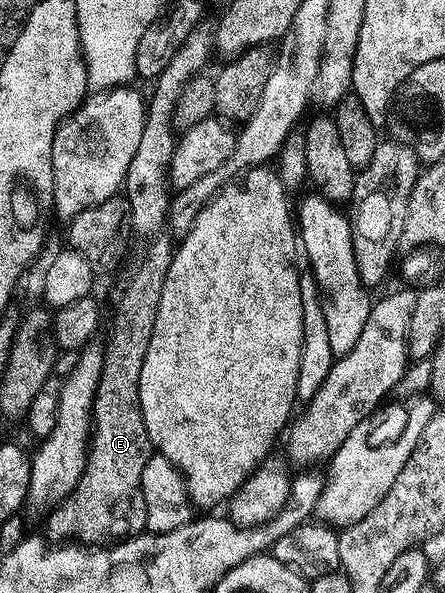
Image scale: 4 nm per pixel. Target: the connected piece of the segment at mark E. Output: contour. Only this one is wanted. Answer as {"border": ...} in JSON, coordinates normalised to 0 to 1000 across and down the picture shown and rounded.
{"border":[[[447,44],[420,57],[411,78],[393,84],[393,98],[375,105],[366,125],[357,125],[342,137],[344,164],[337,160],[326,184],[321,228],[303,266],[294,266],[294,280],[285,280],[285,293],[276,312],[276,329],[290,339],[290,376],[297,390],[317,398],[344,398],[326,411],[317,433],[299,445],[299,454],[281,465],[281,481],[254,513],[254,541],[243,541],[245,568],[236,573],[236,587],[227,594],[227,629],[222,651],[213,658],[209,680],[209,715],[200,764],[191,779],[191,791],[169,821],[126,852],[128,857],[110,870],[99,895],[108,909],[119,914],[180,914],[202,921],[236,921],[247,914],[270,912],[274,907],[315,904],[328,895],[330,847],[321,847],[321,786],[330,786],[335,771],[346,767],[344,747],[335,742],[330,718],[321,712],[317,680],[312,678],[312,624],[321,624],[321,604],[330,597],[330,577],[339,577],[339,556],[348,543],[348,530],[357,516],[357,503],[366,496],[366,476],[380,454],[384,411],[371,398],[353,398],[362,383],[373,383],[384,359],[384,309],[380,282],[398,253],[400,224],[393,221],[389,194],[398,185],[398,174],[416,148],[440,128],[454,126],[470,108],[470,99],[483,94],[483,61],[470,56],[461,44]]]}

